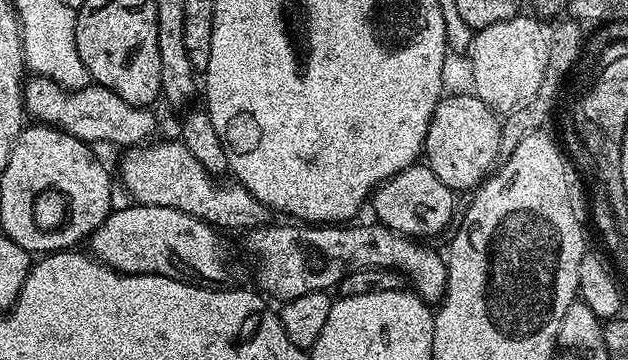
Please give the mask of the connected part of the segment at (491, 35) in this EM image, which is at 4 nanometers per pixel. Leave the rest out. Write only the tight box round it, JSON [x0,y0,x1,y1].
[472,16,552,112]

